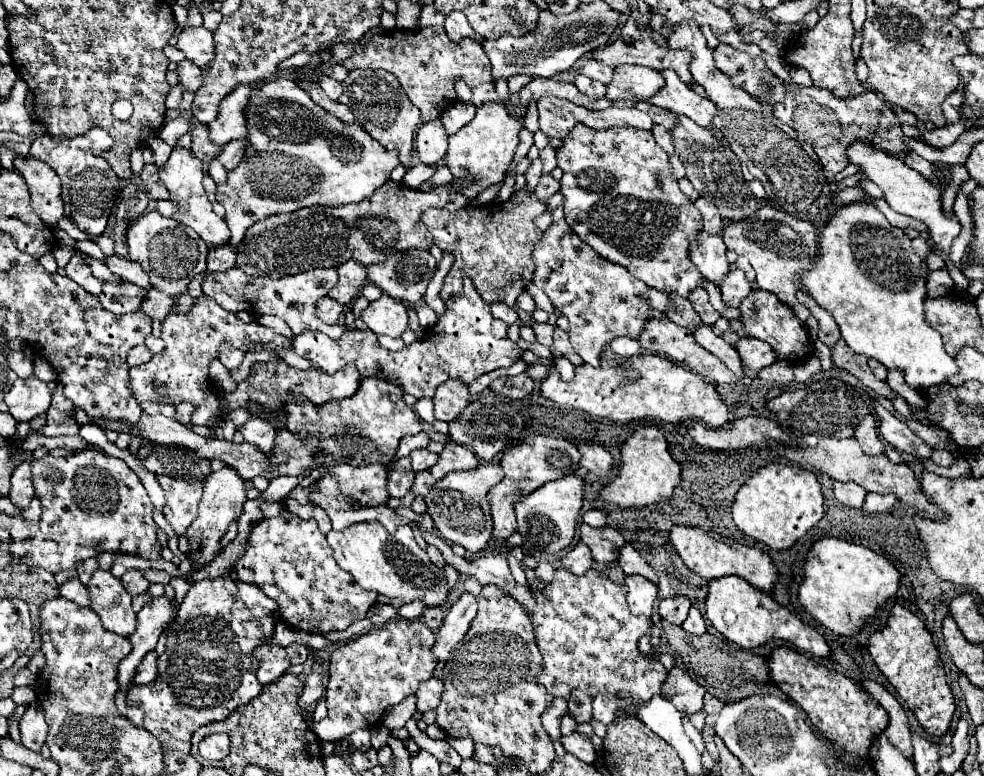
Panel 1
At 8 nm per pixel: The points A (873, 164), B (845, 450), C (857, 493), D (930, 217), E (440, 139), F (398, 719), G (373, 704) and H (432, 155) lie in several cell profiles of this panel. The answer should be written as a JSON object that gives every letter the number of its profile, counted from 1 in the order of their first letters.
{"A":1,"B":2,"C":3,"D":1,"E":4,"F":5,"G":6,"H":4}

